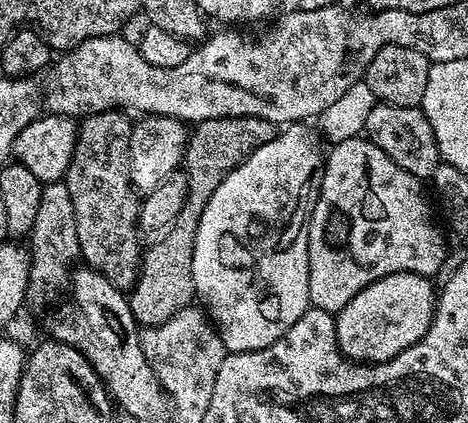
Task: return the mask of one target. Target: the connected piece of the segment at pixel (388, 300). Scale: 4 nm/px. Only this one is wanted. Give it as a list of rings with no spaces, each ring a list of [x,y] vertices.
[[[396,272],[356,292],[356,296],[352,296],[352,300],[337,311],[334,320],[338,351],[351,362],[373,364],[392,360],[416,344],[428,332],[434,319],[432,311],[436,298],[433,292],[430,295],[430,291],[433,288],[435,291],[436,286],[430,282],[433,281],[424,274]]]

